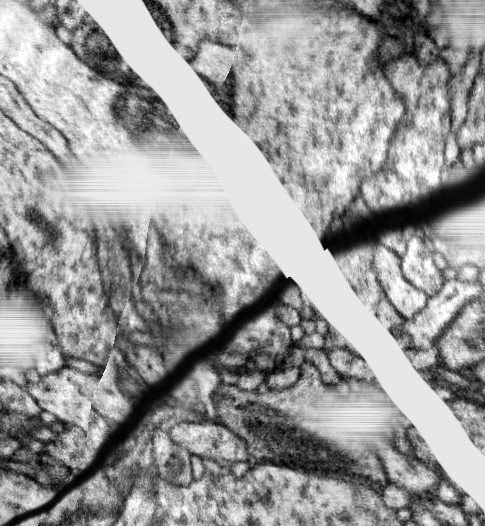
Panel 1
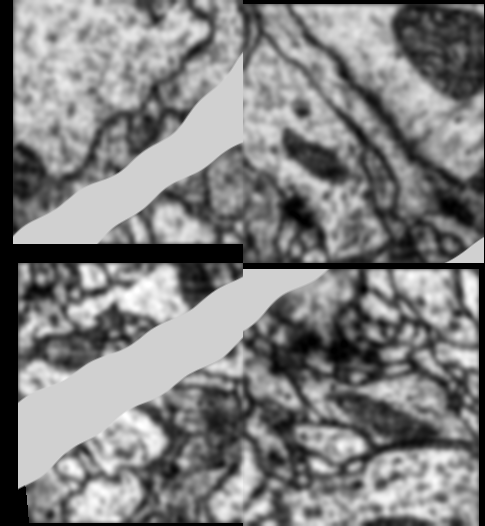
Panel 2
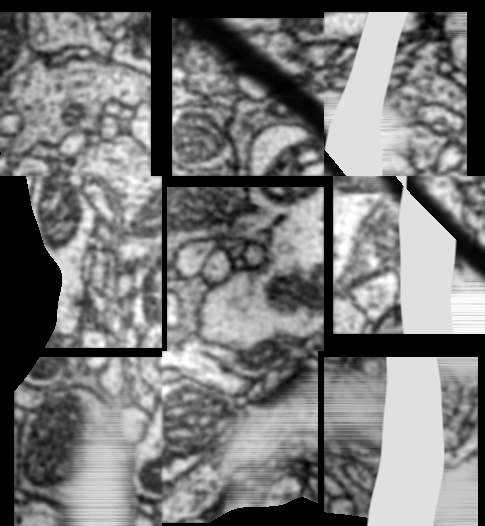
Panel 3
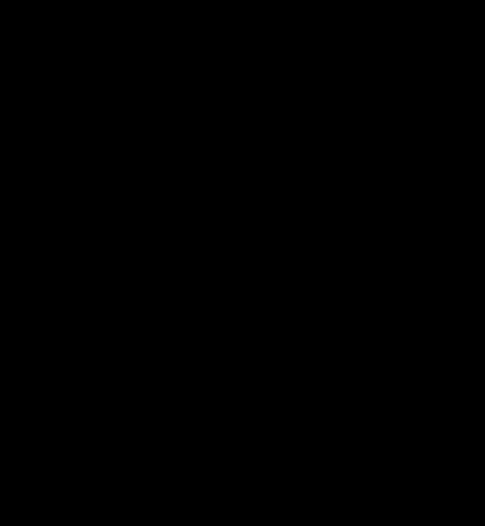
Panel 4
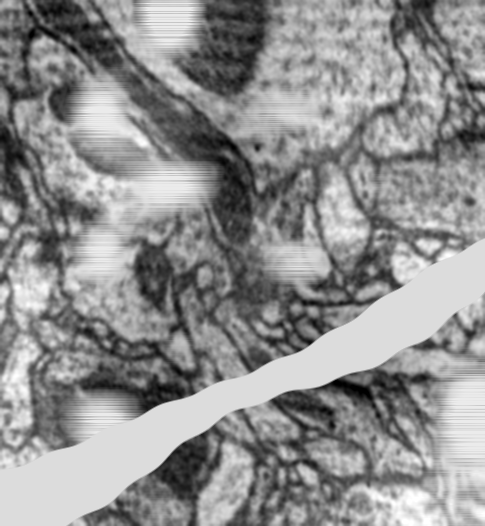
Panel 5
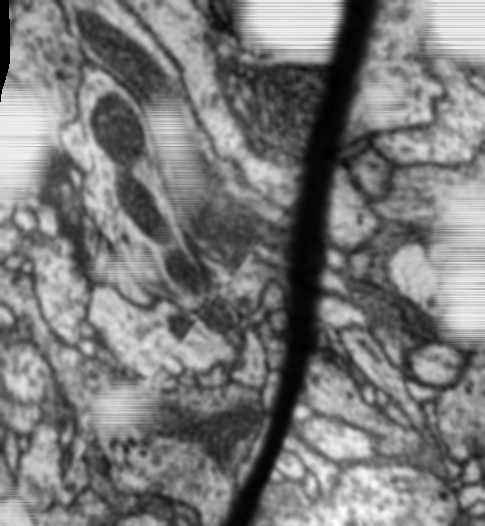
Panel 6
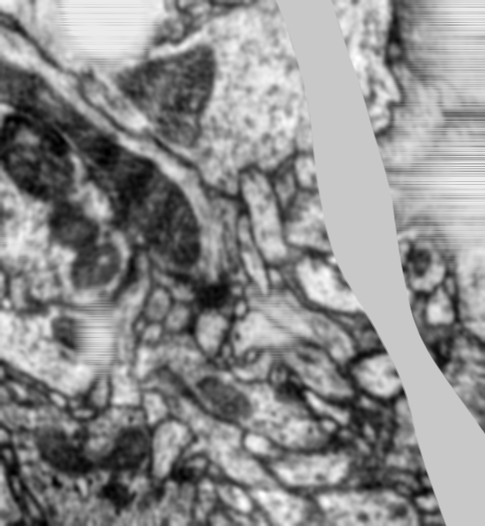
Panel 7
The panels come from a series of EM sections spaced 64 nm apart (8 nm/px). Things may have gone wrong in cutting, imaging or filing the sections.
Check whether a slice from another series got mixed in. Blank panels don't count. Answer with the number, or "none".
3

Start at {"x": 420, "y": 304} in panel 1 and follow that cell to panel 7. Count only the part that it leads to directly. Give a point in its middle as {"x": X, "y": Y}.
{"x": 317, "y": 279}

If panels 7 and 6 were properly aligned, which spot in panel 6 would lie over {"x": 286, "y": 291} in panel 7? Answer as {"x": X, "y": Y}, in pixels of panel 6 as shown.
{"x": 345, "y": 261}

